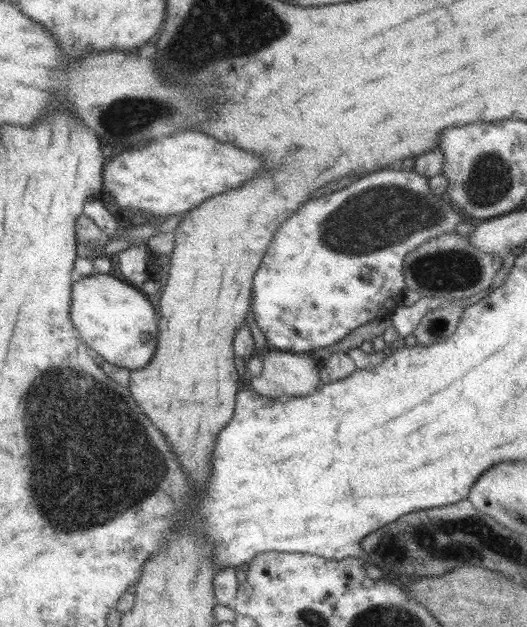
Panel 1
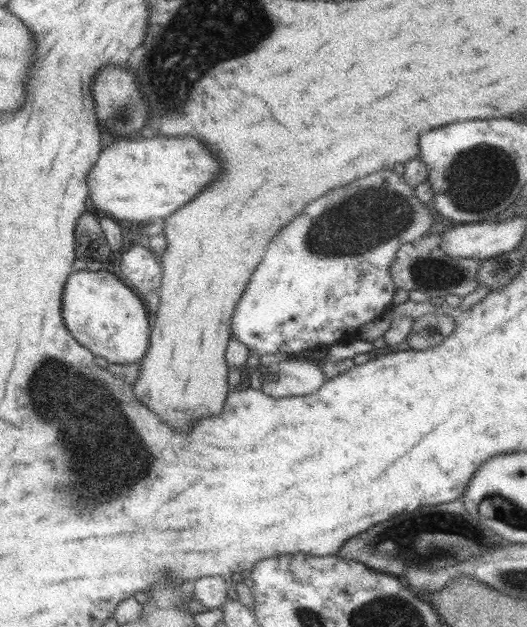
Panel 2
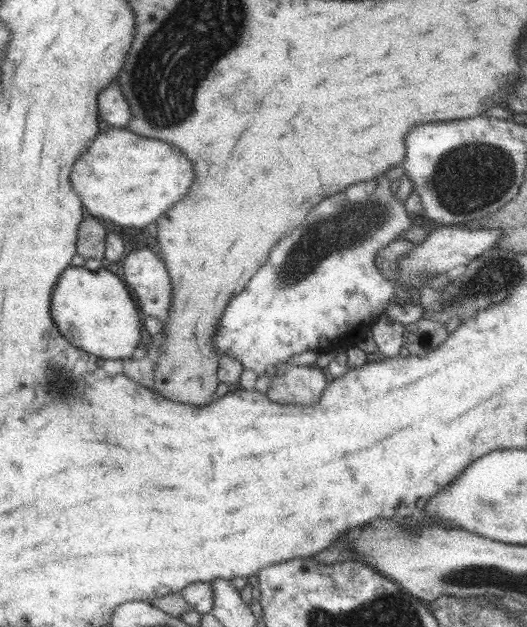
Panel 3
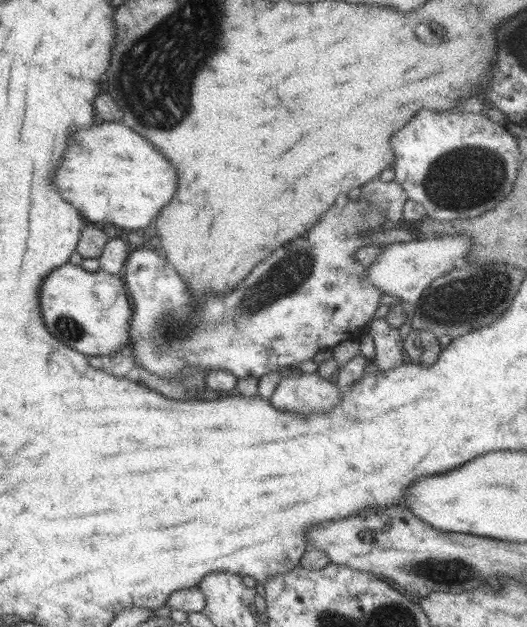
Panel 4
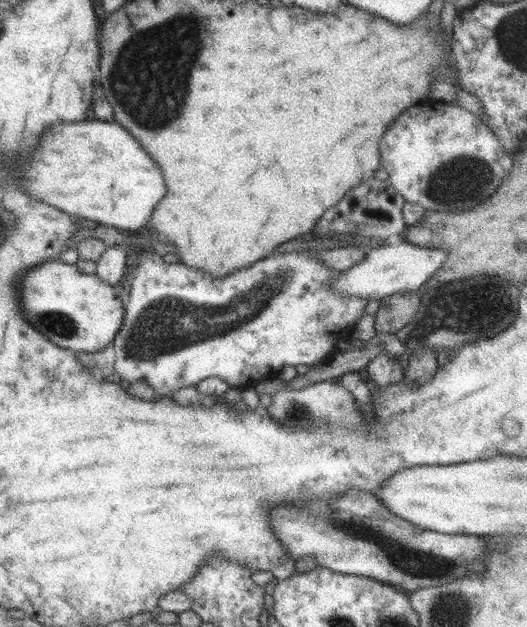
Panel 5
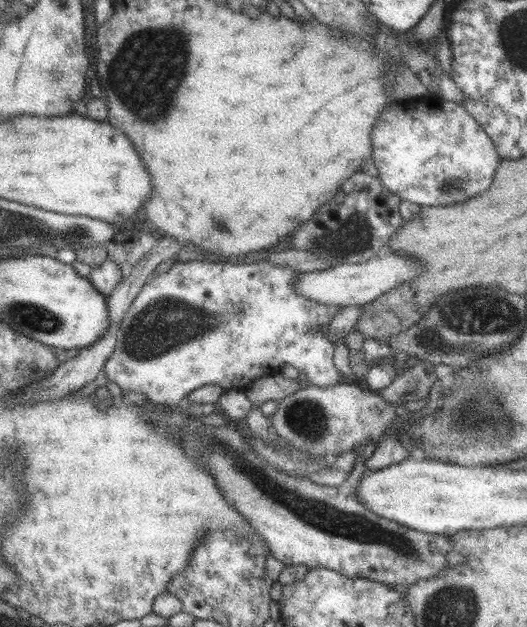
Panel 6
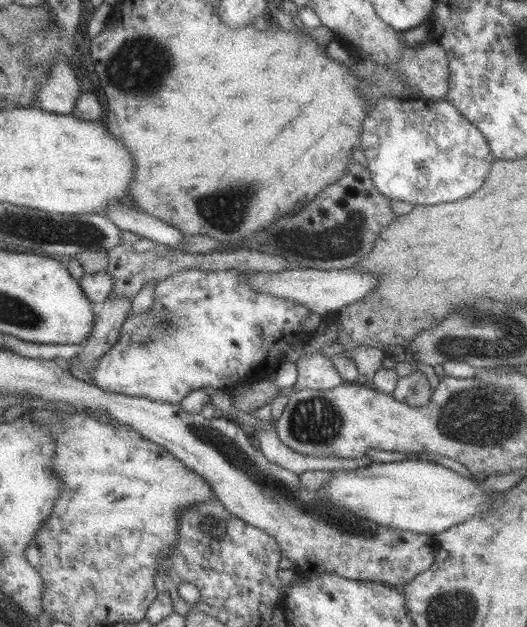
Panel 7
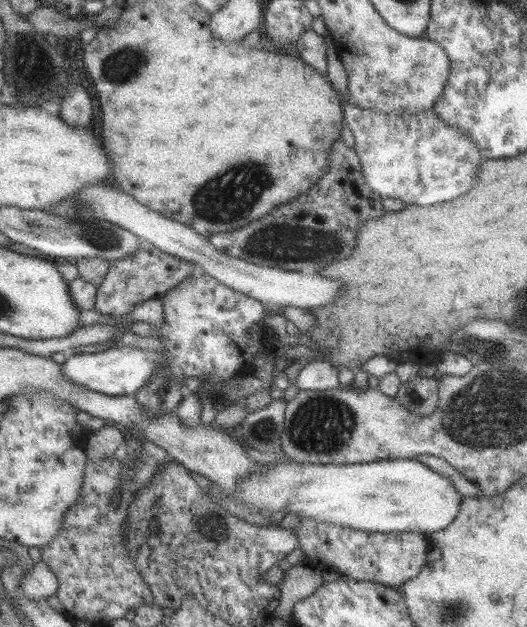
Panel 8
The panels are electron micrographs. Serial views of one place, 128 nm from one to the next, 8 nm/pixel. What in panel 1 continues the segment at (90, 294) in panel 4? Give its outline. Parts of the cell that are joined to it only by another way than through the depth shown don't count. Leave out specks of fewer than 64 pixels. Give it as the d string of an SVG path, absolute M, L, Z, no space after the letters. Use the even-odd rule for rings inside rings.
M115 272L93 274L73 283L70 290L70 308L68 313L72 326L78 330L81 336L82 343L86 347L91 348L91 350L94 350L99 354L99 356L102 356L105 360L104 362L108 362L109 364L128 369L130 371L137 370L137 368L143 368L143 366L151 360L151 356L153 356L153 352L155 352L155 346L157 346L157 317L155 316L155 310L151 303L149 303L147 296L142 291L135 290L133 285L123 281Z

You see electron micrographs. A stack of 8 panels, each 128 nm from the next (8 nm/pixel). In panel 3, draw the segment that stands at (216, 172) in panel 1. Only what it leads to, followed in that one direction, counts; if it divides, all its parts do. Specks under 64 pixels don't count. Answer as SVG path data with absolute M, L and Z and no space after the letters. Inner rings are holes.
M108 127L100 131L86 152L75 162L70 173L70 184L81 199L85 214L111 221L117 226L143 228L154 223L190 190L195 174L193 166L175 146L161 140L151 140L127 132L127 128Z

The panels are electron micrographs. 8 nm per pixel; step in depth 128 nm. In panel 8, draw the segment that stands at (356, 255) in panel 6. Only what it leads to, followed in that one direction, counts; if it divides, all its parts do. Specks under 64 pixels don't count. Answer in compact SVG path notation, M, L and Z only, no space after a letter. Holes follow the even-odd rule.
M335 138L328 160L330 162L326 174L312 188L309 188L307 193L299 194L293 200L285 202L286 204L274 207L270 213L258 220L251 221L246 226L229 232L210 234L205 237L205 240L221 254L259 266L277 267L281 270L307 273L307 275L319 273L321 268L325 268L333 260L347 258L355 248L357 230L366 221L384 216L386 211L381 205L382 196L373 192L365 183L358 157L353 148L347 148L340 138Z

